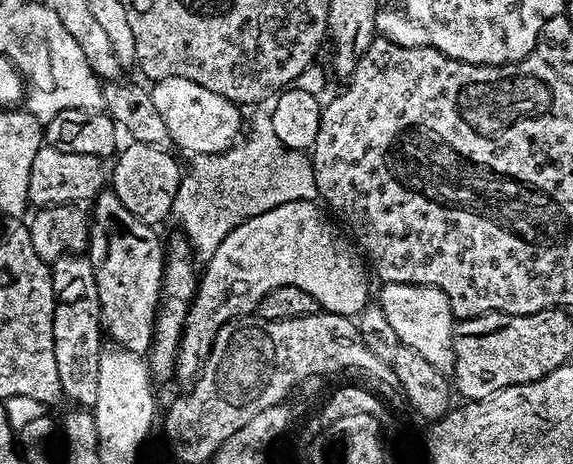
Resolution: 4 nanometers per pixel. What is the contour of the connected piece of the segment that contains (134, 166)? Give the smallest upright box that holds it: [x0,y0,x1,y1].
[108,142,180,226]

